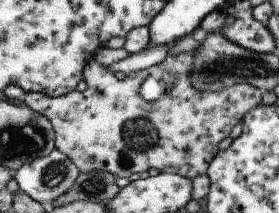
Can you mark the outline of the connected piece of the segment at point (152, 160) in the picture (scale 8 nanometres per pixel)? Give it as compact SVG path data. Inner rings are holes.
M191 52L170 56L162 61L160 67L173 73L175 80L173 86L154 101L146 101L140 93L141 83L150 77L148 68L131 71L126 78L118 80L110 68L90 59L83 69L83 79L87 83L85 91L74 89L68 95L54 97L39 91L28 91L23 102L50 120L55 133L55 149L67 155L81 173L103 171L115 175L117 179L144 173L144 170L154 167L161 172L180 174L193 181L207 173L212 158L219 152L220 141L230 135L232 127L240 123L251 109L261 104L263 91L250 84L238 84L216 94L204 95L204 92L196 91L190 85L189 71L192 62Z

